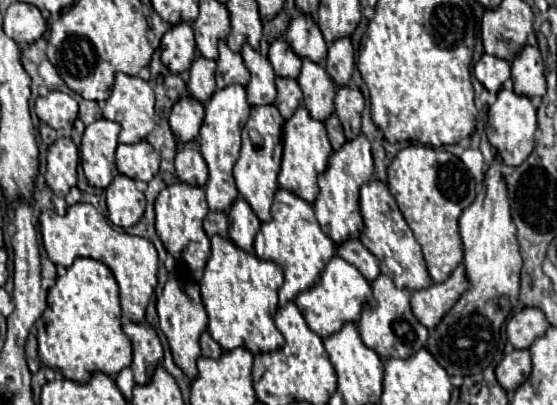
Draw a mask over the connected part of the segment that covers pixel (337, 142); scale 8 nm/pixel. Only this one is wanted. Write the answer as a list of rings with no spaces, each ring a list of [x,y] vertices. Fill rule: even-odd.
[[[332,115],[330,119],[326,119],[326,131],[328,131],[328,137],[330,137],[330,143],[332,143],[332,149],[338,151],[338,147],[342,147],[342,143],[346,143],[344,139],[344,131],[342,131],[342,125],[338,121],[336,115]]]

